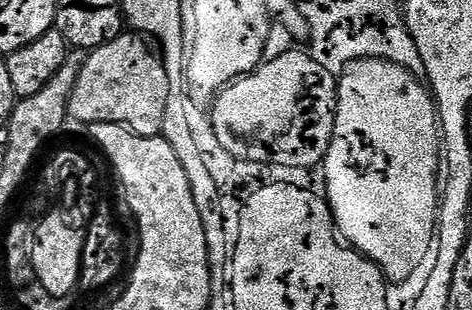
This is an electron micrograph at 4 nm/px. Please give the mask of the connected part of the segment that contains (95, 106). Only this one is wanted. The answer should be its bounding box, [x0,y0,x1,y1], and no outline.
[68,33,169,137]

